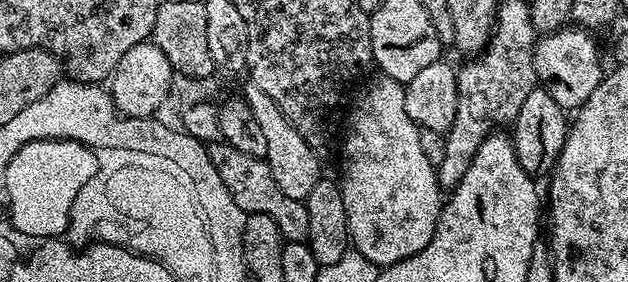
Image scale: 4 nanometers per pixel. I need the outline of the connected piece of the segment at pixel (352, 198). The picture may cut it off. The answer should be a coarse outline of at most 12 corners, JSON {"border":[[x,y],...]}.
{"border":[[383,74],[344,140],[351,247],[377,266],[424,249],[437,165]]}

